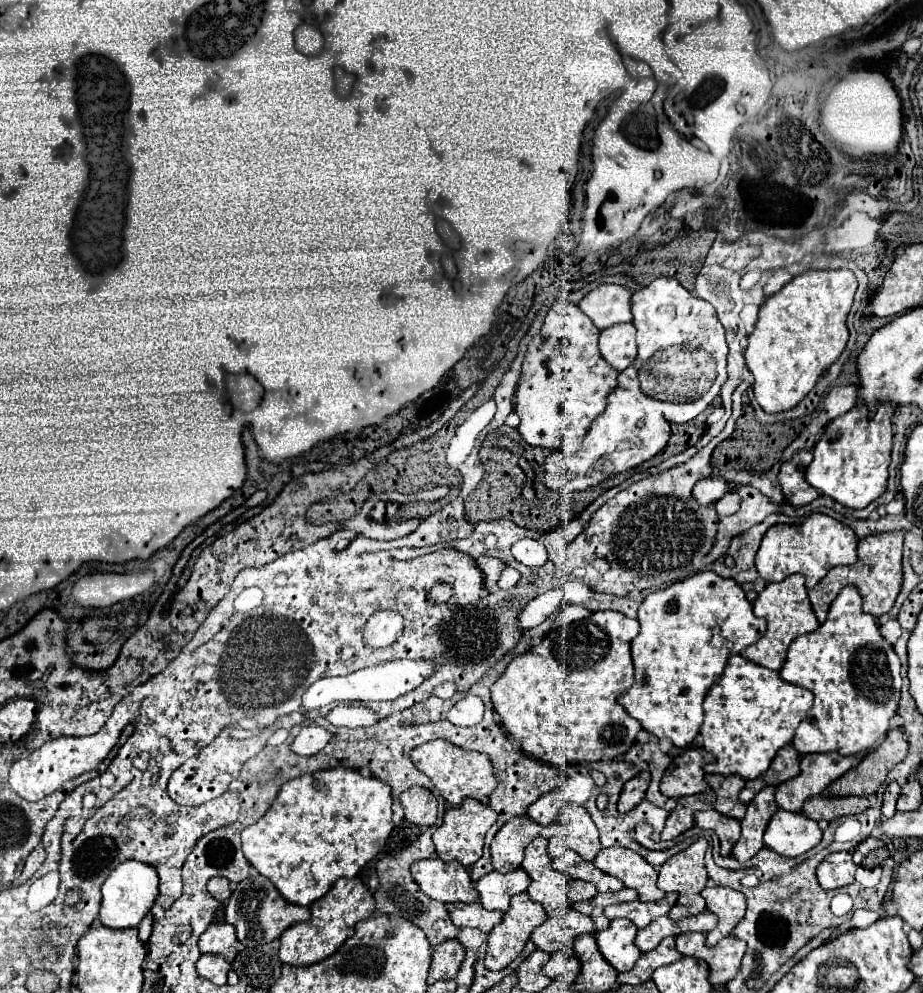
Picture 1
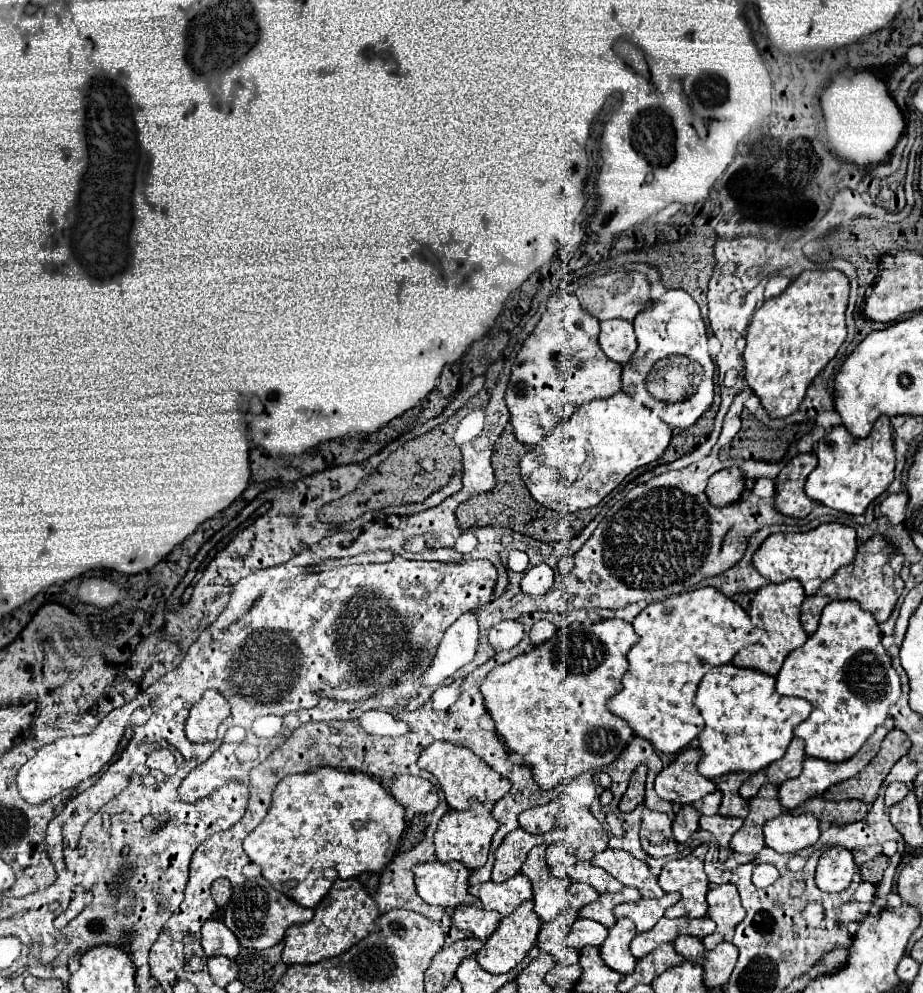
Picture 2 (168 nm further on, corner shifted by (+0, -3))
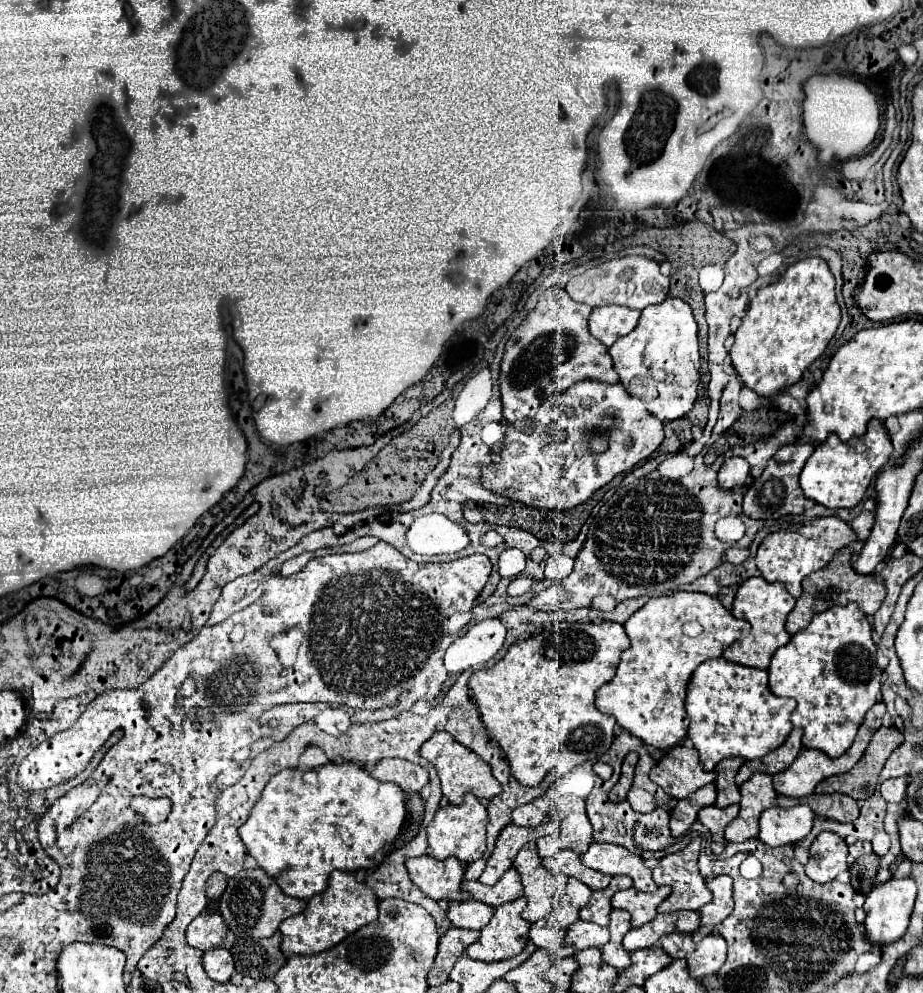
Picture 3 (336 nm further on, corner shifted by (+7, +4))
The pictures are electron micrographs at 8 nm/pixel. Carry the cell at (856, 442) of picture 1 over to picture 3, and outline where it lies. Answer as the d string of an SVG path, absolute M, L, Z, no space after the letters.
M871 419L867 433L859 439L851 439L843 443L837 435L829 435L829 439L815 447L815 453L809 457L801 471L801 489L807 499L821 503L829 509L837 507L855 507L863 495L871 479L887 465L893 445L885 431L885 425L879 419Z

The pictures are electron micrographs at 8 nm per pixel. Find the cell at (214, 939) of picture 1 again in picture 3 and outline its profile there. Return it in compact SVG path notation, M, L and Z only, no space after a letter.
M205 913L193 919L193 923L187 927L187 943L203 951L215 949L215 947L231 949L233 933L219 913L213 913L213 915Z

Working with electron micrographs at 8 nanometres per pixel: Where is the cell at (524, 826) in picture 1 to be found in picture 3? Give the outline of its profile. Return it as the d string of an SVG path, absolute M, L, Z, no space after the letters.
M547 821L547 823L541 823L539 827L535 829L527 829L527 827L519 827L519 825L507 825L499 837L497 837L497 843L495 843L495 849L493 849L493 855L491 859L487 861L487 867L485 871L481 873L479 881L483 885L495 885L501 875L513 865L513 859L515 855L519 853L519 849L529 843L529 841L537 841L539 837L543 835L555 835L559 833L559 823L557 821Z

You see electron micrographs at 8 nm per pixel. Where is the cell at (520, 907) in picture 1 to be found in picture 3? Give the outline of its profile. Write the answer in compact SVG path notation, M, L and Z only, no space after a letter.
M527 899L505 903L495 909L491 921L481 929L481 937L467 949L467 955L475 961L503 961L523 951L529 941L529 923L521 919L521 911L527 907Z

